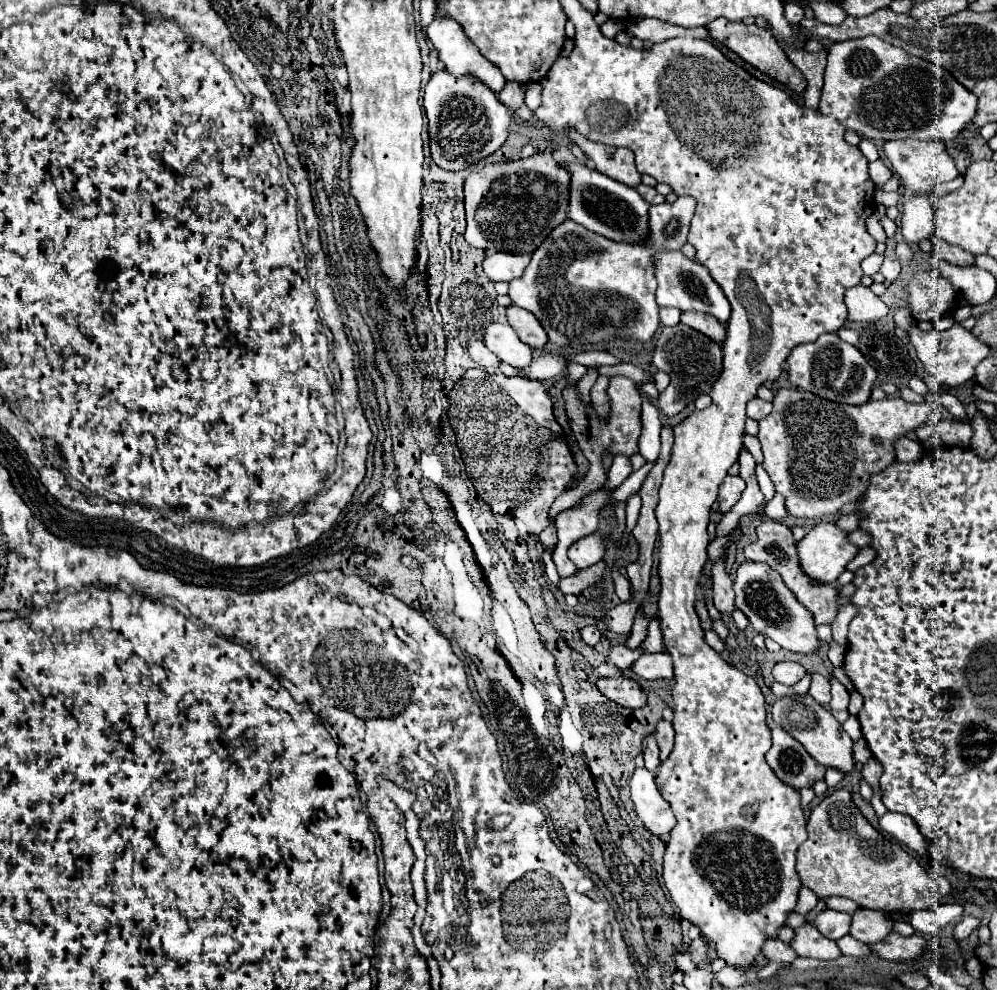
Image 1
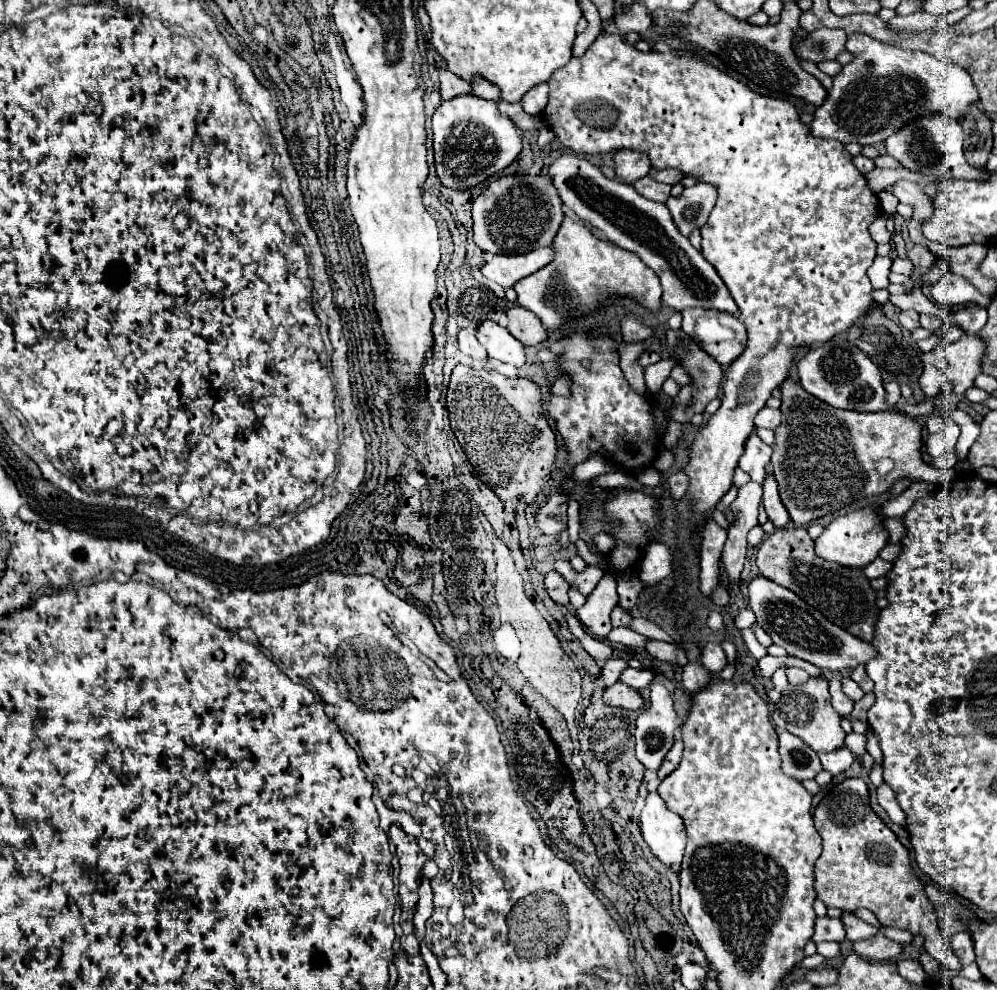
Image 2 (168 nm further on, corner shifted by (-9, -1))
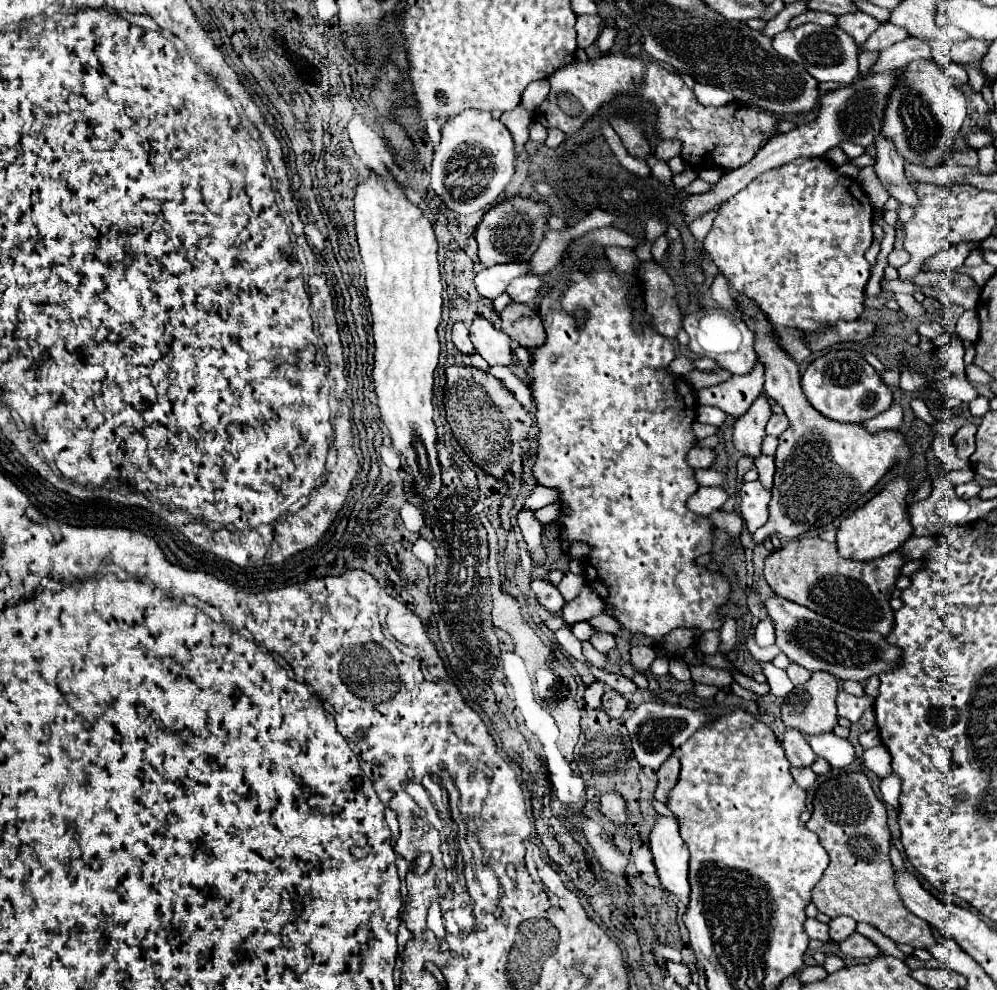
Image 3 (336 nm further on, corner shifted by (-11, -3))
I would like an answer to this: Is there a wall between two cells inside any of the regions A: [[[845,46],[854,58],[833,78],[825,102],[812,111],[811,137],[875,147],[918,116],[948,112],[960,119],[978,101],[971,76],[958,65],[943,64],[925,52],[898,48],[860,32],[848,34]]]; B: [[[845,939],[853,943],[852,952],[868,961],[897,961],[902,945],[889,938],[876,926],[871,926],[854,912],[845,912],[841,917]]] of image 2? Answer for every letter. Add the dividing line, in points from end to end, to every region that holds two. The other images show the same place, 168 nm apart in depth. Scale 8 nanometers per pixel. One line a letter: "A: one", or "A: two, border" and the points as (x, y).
A: one
B: two, border (880, 931), (869, 937), (856, 940), (853, 943)

